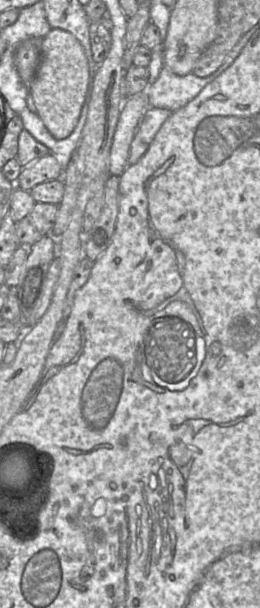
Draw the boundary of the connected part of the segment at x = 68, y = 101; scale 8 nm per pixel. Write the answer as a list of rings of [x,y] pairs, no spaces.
[[[51,29],[41,40],[41,62],[34,80],[29,85],[37,115],[56,140],[66,139],[80,118],[88,87],[89,68],[82,45],[71,33]]]

